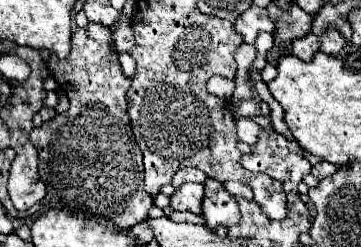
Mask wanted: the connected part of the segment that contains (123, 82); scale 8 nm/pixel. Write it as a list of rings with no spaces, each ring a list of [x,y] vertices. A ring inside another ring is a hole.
[[[89,22],[87,28],[77,28],[73,32],[71,42],[71,54],[65,60],[59,60],[55,54],[51,54],[47,62],[51,76],[67,94],[71,108],[63,114],[57,114],[41,128],[33,128],[31,132],[33,144],[41,150],[39,172],[43,176],[43,182],[47,184],[43,206],[67,210],[71,214],[95,214],[129,230],[135,224],[147,220],[147,212],[153,206],[153,198],[143,190],[143,154],[135,142],[127,116],[125,92],[129,90],[131,80],[121,70],[117,52],[113,52],[113,32],[107,26]]]

